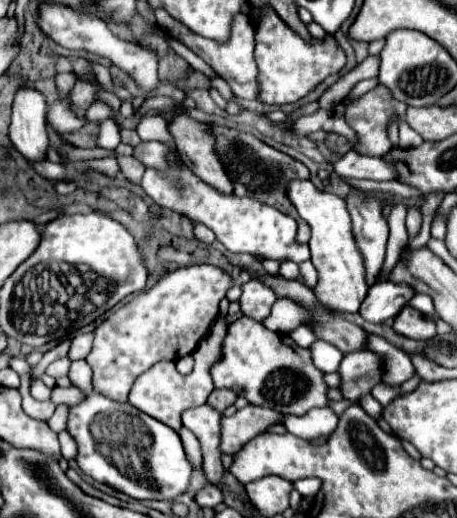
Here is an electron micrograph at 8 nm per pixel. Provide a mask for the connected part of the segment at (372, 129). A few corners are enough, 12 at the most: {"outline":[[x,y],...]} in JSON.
{"outline":[[383,84],[349,100],[345,120],[357,134],[353,150],[383,156],[393,118],[407,104]]}

